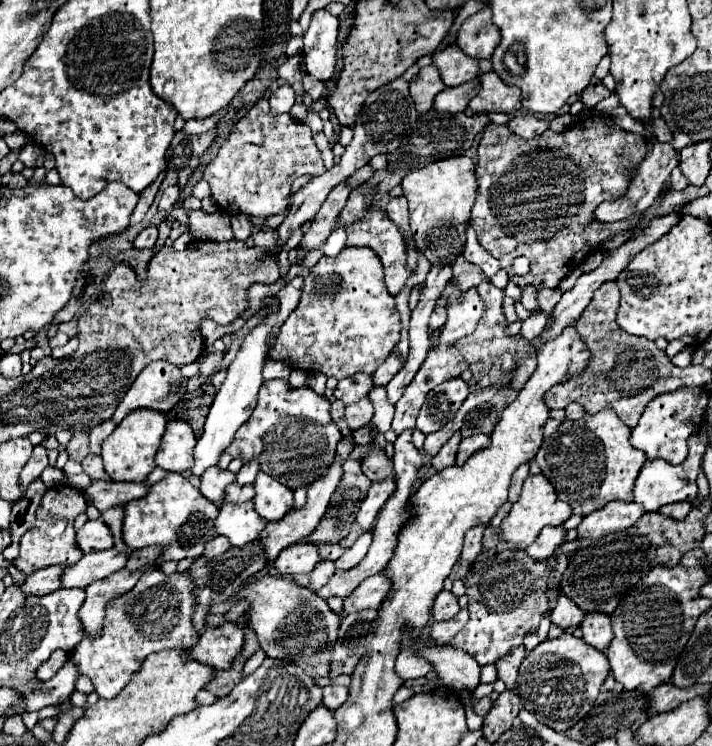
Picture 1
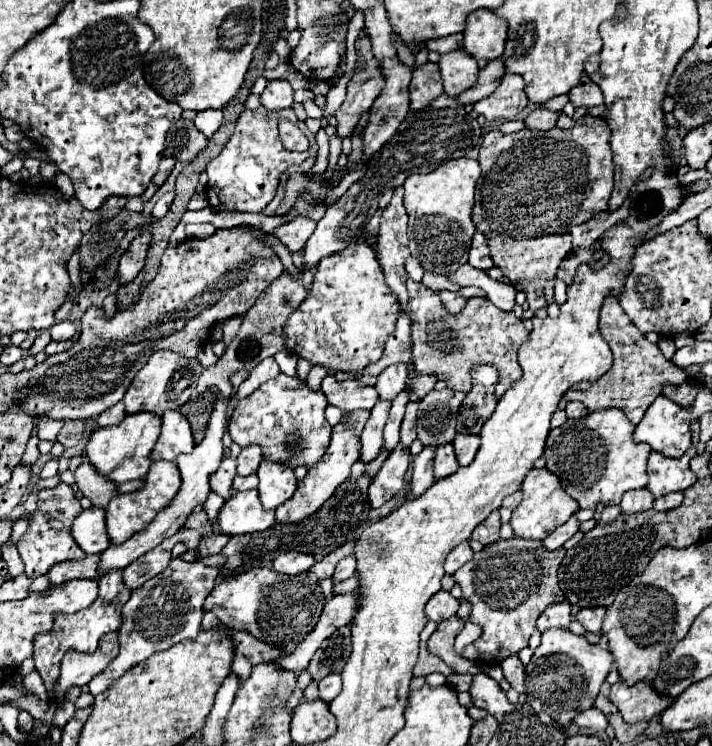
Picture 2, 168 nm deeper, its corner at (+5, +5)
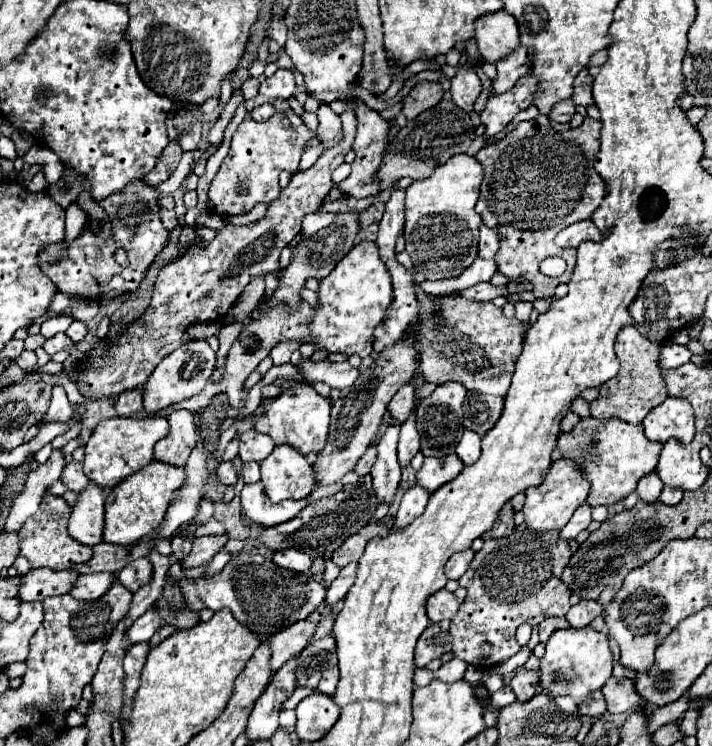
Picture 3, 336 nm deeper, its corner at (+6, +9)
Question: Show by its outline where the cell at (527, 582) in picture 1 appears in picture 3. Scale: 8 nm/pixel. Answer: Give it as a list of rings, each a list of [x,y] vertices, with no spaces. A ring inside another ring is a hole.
[[[558,530],[548,532],[528,532],[528,540],[524,532],[514,532],[512,536],[498,538],[498,540],[486,540],[484,548],[474,554],[474,560],[470,562],[468,572],[458,580],[462,588],[468,590],[466,600],[462,602],[458,614],[452,618],[450,634],[452,634],[452,652],[456,658],[468,662],[474,668],[492,668],[500,662],[506,662],[512,658],[522,646],[516,642],[516,628],[520,624],[532,626],[532,638],[528,642],[528,648],[534,650],[538,640],[538,624],[550,616],[564,616],[570,610],[570,588],[562,582],[562,570],[566,568],[566,562],[578,550],[576,540],[562,540],[558,538]]]

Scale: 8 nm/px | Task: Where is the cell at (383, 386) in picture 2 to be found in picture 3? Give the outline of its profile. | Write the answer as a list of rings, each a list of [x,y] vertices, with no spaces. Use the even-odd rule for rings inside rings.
[[[404,384],[398,390],[398,394],[392,398],[392,402],[388,406],[388,412],[398,424],[404,424],[406,418],[410,416],[410,412],[412,412],[412,408],[414,408],[414,386]]]

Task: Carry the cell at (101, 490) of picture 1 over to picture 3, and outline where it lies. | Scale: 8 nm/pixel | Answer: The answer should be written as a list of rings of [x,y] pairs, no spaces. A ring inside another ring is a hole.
[[[70,462],[64,470],[62,470],[62,484],[72,490],[72,492],[82,492],[86,486],[88,486],[88,478],[82,470],[82,464],[80,462]]]

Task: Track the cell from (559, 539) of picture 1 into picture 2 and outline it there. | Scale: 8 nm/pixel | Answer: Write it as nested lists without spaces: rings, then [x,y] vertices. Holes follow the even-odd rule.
[[[571,516],[569,522],[565,522],[563,526],[557,526],[545,540],[541,540],[543,548],[547,548],[547,550],[561,548],[577,530],[579,530],[579,520],[575,516]]]

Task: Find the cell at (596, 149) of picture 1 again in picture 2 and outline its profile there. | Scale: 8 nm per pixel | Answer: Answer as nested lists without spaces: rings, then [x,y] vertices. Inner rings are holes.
[[[587,114],[579,118],[571,130],[553,128],[543,134],[523,128],[513,134],[501,134],[497,130],[483,134],[479,148],[481,176],[477,182],[473,222],[475,228],[485,234],[495,266],[503,270],[503,274],[513,282],[517,290],[527,294],[531,310],[547,304],[543,300],[543,288],[549,280],[555,280],[561,260],[571,252],[571,238],[567,228],[579,222],[587,222],[595,212],[609,206],[609,196],[613,192],[609,132],[611,128],[607,126],[605,118]]]

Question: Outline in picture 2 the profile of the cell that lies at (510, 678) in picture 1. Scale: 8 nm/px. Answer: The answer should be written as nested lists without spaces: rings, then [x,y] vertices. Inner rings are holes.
[[[519,656],[505,658],[499,666],[503,668],[503,674],[509,680],[511,688],[517,690],[519,694],[523,694],[523,674],[525,674],[525,670],[523,670],[523,662],[519,660]]]

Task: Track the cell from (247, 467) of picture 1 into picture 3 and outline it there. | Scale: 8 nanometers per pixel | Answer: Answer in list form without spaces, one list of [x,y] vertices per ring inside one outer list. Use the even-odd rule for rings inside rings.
[[[246,430],[240,434],[240,458],[242,462],[262,462],[272,450],[274,440],[258,430]]]

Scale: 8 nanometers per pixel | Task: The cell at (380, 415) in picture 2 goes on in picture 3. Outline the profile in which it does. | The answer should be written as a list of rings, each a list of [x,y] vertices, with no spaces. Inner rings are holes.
[[[372,444],[372,446],[366,450],[366,454],[358,460],[358,464],[354,466],[354,472],[356,472],[358,476],[366,476],[366,474],[370,472],[374,460],[376,460],[376,446]]]

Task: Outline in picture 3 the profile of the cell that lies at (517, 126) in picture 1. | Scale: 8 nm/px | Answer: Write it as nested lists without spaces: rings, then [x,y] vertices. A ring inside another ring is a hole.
[[[568,98],[568,100],[564,100],[564,102],[558,102],[558,104],[552,108],[552,112],[550,112],[548,118],[556,120],[556,122],[570,122],[574,114],[576,114],[576,106],[574,106],[574,102]]]

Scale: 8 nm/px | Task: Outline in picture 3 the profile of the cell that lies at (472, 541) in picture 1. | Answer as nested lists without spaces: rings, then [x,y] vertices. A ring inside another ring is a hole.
[[[466,550],[466,552],[454,554],[454,556],[446,562],[446,576],[448,576],[450,580],[458,580],[458,578],[468,570],[472,558],[474,558],[474,550]]]

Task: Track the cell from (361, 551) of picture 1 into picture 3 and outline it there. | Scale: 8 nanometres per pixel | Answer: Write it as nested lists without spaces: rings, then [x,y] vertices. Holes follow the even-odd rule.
[[[350,562],[348,566],[344,566],[340,570],[340,576],[330,584],[330,588],[326,592],[326,604],[342,602],[350,590],[350,586],[354,584],[354,578],[356,578],[356,562]]]

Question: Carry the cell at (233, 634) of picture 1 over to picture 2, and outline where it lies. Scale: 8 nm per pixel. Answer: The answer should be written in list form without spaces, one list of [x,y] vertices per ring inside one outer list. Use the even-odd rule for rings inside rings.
[[[231,630],[231,642],[233,642],[233,664],[231,672],[237,674],[241,680],[245,680],[251,674],[251,668],[259,662],[277,660],[281,652],[255,636],[243,632],[243,630]]]

